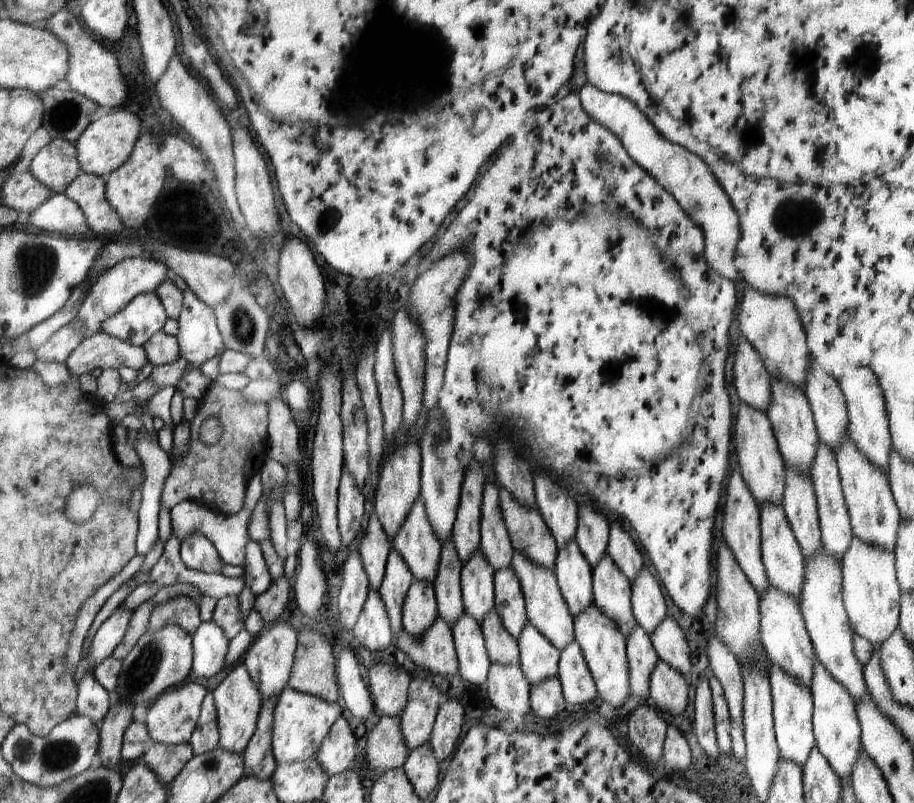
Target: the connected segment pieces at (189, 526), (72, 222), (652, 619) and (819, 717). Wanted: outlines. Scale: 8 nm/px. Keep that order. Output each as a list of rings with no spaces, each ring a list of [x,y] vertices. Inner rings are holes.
[[[182,501],[170,510],[171,528],[180,540],[184,540],[190,533],[200,531],[214,545],[222,562],[244,568],[246,560],[245,544],[248,542],[247,524],[251,515],[250,511],[242,509],[240,513],[222,515],[206,506],[201,506],[196,501]]]
[[[54,192],[49,200],[31,215],[32,218],[28,223],[32,225],[32,228],[36,226],[46,232],[71,237],[72,234],[86,235],[86,232],[91,230],[81,207],[65,193]]]
[[[645,566],[631,582],[631,607],[637,625],[649,635],[666,618],[666,602],[660,584]]]
[[[814,657],[813,677],[809,686],[813,700],[813,733],[815,746],[824,755],[840,778],[850,778],[853,764],[858,760],[861,748],[861,726],[857,717],[855,700],[850,693]]]

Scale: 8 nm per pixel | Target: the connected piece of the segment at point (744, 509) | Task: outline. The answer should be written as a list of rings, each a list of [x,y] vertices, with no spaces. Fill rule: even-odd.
[[[733,466],[728,478],[726,502],[723,506],[722,534],[724,542],[731,548],[737,563],[746,578],[752,583],[759,596],[770,586],[761,559],[761,530],[759,504],[750,492],[746,481],[742,478],[739,466]]]

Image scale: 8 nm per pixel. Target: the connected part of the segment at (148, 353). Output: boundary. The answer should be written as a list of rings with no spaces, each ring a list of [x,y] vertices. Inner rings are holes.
[[[174,319],[165,322],[164,330],[149,338],[149,341],[142,345],[146,362],[156,365],[165,365],[180,355],[180,347],[177,343],[178,324]]]

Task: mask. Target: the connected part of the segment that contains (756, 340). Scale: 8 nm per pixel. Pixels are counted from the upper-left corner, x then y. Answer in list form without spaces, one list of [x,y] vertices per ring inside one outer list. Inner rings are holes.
[[[750,286],[745,288],[744,293],[739,294],[739,298],[735,328],[742,332],[741,337],[744,337],[758,351],[770,376],[781,378],[791,385],[799,386],[803,390],[811,356],[807,347],[805,330],[792,299],[780,295],[764,294],[762,291]]]

